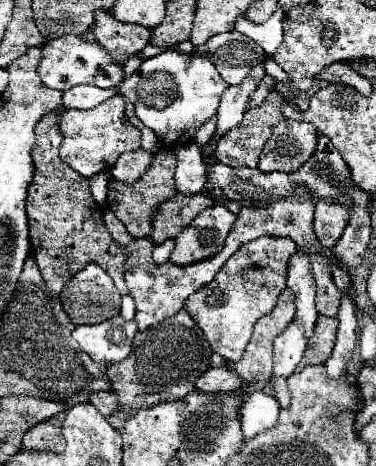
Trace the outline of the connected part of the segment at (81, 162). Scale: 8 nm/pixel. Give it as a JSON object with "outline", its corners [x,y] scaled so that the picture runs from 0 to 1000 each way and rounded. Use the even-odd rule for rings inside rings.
{"outline":[[[298,206],[239,236],[165,236],[154,245],[154,275],[165,283],[160,339],[207,373],[239,382],[266,369],[293,369],[319,330],[367,322],[378,288],[330,253],[330,210]]]}

